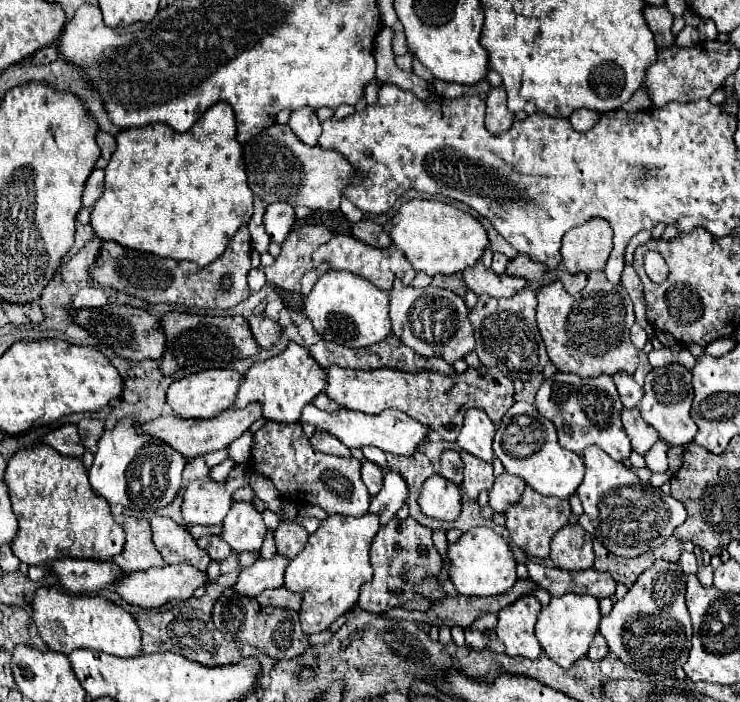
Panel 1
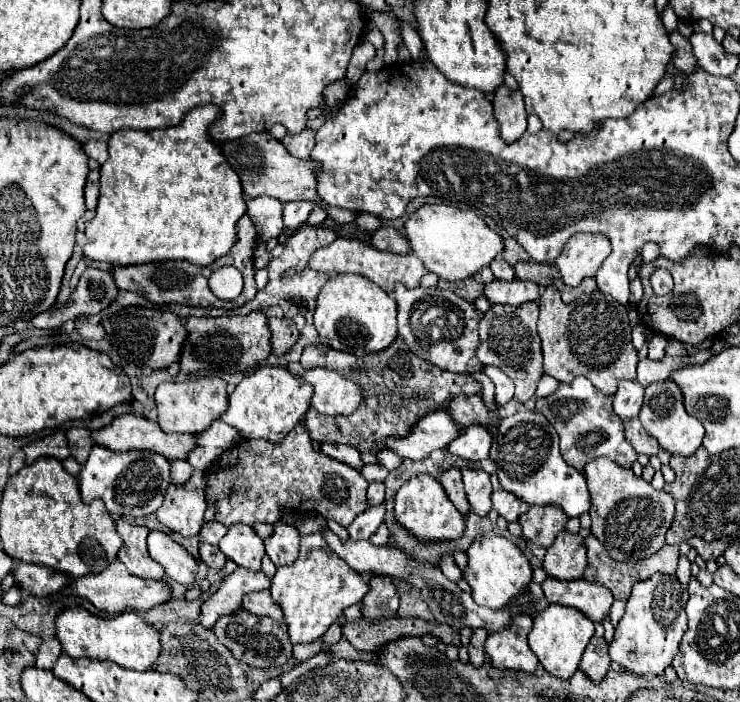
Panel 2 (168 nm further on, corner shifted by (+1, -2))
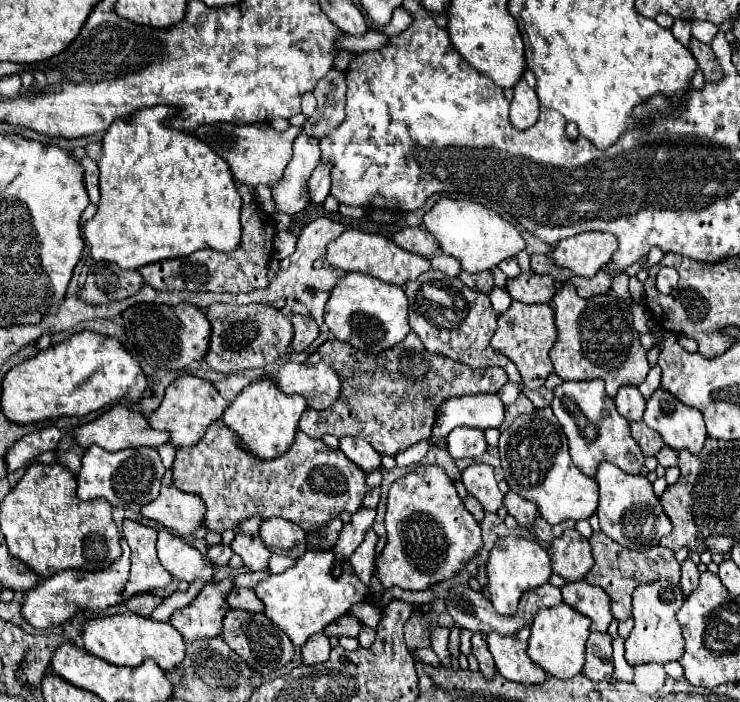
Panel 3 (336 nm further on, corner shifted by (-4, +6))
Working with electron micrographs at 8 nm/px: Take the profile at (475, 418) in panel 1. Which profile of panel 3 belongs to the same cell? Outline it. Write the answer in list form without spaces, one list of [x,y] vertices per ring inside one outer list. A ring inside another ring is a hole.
[[[458,428],[448,438],[448,452],[452,458],[478,458],[486,452],[488,442],[484,438],[484,430]]]

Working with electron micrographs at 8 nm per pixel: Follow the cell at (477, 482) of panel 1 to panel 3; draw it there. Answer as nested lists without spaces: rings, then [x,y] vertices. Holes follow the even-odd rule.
[[[472,464],[462,470],[462,482],[466,490],[482,504],[486,512],[496,512],[502,504],[502,492],[498,490],[494,468],[488,464]]]

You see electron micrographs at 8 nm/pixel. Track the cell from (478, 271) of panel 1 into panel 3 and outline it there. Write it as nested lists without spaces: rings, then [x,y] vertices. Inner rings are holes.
[[[528,272],[528,274],[520,274],[516,278],[510,278],[506,282],[506,292],[510,294],[512,300],[518,300],[518,302],[528,302],[528,304],[548,302],[548,300],[552,300],[552,296],[556,292],[556,284],[546,274]]]

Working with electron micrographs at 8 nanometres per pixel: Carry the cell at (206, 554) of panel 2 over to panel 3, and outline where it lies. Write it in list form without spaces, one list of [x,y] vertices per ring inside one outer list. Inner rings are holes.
[[[220,542],[220,544],[214,544],[214,546],[210,546],[206,556],[208,556],[208,560],[210,560],[212,564],[216,564],[216,566],[226,566],[232,554],[234,554],[234,552],[230,550],[230,546]]]

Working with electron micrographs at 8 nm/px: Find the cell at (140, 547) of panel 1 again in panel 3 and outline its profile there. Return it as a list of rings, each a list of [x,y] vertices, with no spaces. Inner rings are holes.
[[[126,518],[122,524],[122,536],[132,550],[132,568],[130,580],[124,590],[124,600],[138,592],[154,592],[158,588],[168,586],[172,582],[172,574],[166,568],[162,568],[156,556],[158,530]]]

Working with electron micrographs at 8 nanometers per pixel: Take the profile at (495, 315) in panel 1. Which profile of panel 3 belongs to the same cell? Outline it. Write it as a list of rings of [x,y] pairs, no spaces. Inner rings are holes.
[[[512,302],[510,308],[498,316],[496,334],[490,340],[494,350],[506,354],[516,364],[524,386],[530,390],[544,386],[548,374],[552,372],[552,362],[548,358],[548,350],[552,348],[552,342],[556,342],[552,306],[550,304],[524,304],[524,302]]]

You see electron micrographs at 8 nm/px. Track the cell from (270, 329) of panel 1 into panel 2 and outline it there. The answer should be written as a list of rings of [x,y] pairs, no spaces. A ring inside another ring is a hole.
[[[271,318],[269,328],[271,328],[271,334],[273,334],[271,336],[273,354],[275,356],[287,354],[299,338],[299,330],[297,330],[295,322],[289,320],[289,318]]]

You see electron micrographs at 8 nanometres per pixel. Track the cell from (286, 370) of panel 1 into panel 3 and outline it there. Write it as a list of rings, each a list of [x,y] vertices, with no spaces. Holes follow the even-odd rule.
[[[260,378],[246,386],[236,400],[226,408],[224,422],[240,436],[242,444],[246,444],[258,458],[276,458],[284,454],[294,442],[294,434],[298,430],[298,422],[302,412],[308,408],[306,398],[298,394],[284,394],[274,380]]]

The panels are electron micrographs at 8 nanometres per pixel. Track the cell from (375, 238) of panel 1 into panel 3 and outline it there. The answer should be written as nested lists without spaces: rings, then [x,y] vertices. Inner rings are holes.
[[[420,226],[402,228],[400,232],[396,232],[392,236],[392,242],[396,246],[408,250],[408,252],[414,252],[414,254],[420,254],[420,256],[426,256],[426,258],[430,258],[438,248],[438,244],[434,244],[434,236]]]

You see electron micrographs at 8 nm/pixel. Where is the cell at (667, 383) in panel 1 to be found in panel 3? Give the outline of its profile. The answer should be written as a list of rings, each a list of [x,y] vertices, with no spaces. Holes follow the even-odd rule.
[[[658,388],[646,400],[644,422],[654,428],[672,450],[688,450],[698,454],[708,438],[700,410],[682,404],[664,388]]]

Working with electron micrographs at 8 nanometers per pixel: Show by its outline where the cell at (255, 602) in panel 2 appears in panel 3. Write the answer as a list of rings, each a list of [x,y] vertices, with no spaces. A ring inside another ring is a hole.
[[[234,588],[230,598],[228,598],[232,610],[242,608],[248,612],[262,612],[264,610],[264,602],[258,598],[258,594],[252,588]]]

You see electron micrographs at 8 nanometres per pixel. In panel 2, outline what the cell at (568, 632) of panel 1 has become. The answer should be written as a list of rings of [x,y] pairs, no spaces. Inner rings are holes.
[[[549,604],[543,612],[537,614],[533,622],[533,630],[529,632],[529,648],[533,650],[533,654],[539,658],[539,664],[549,674],[567,680],[579,668],[579,660],[593,634],[595,634],[593,622],[583,614],[579,614],[579,610],[573,610],[569,606]]]

